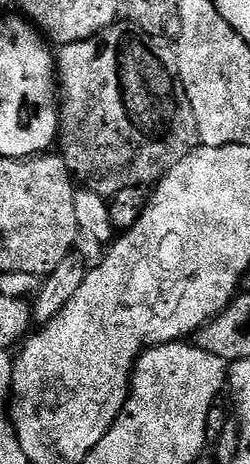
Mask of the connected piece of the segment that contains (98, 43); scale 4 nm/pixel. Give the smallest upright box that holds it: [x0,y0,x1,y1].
[57,22,201,198]

